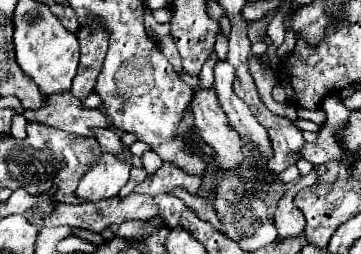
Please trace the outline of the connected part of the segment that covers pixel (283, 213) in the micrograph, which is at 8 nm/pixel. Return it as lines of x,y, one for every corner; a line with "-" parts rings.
316,166
313,167
309,174
301,177
293,188
289,188
285,192
285,196
279,200
277,210
275,210
275,218
273,218
275,226
279,230
279,238
297,238
297,234
303,234
303,230
305,230
305,216
301,214
301,210
295,208
293,196
299,190
312,185
315,179
317,179

